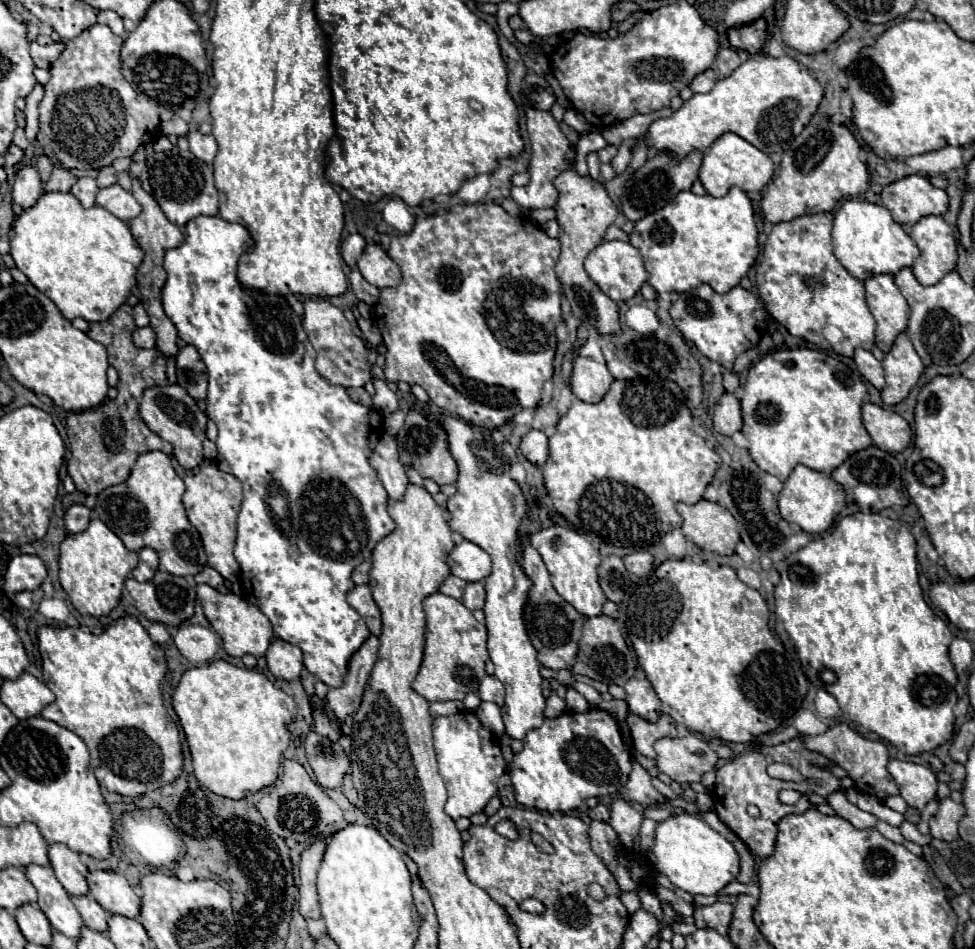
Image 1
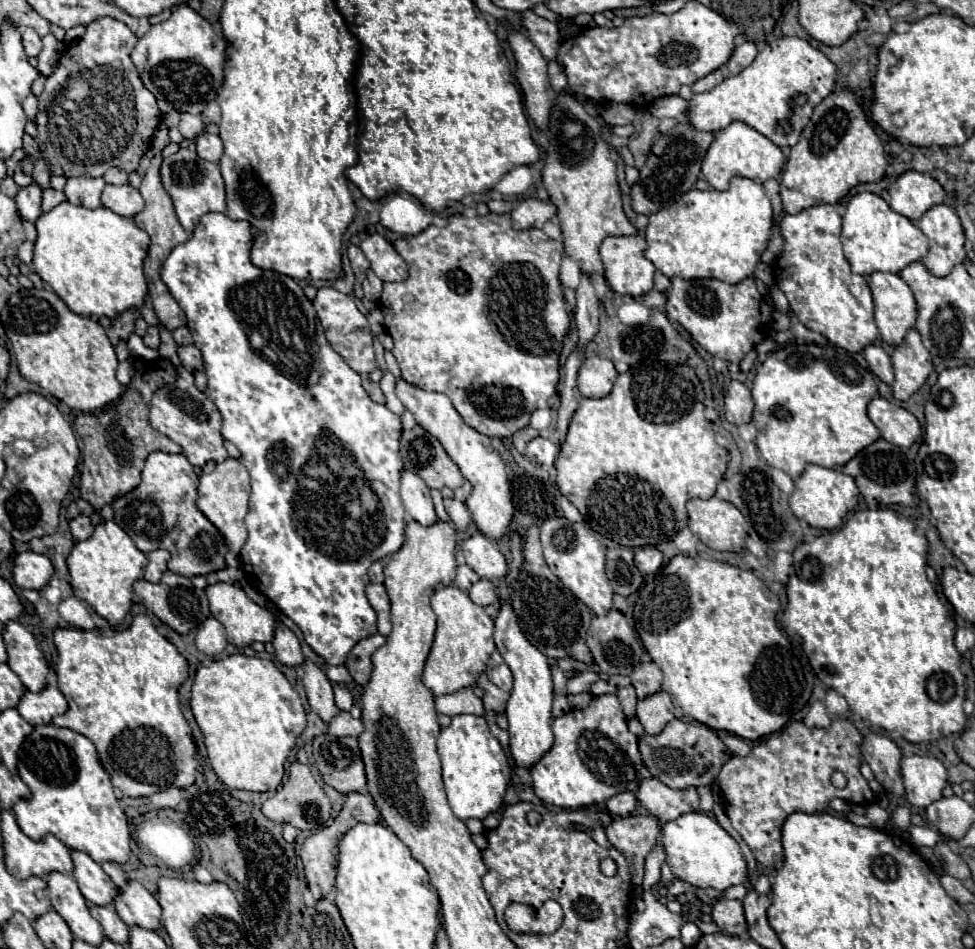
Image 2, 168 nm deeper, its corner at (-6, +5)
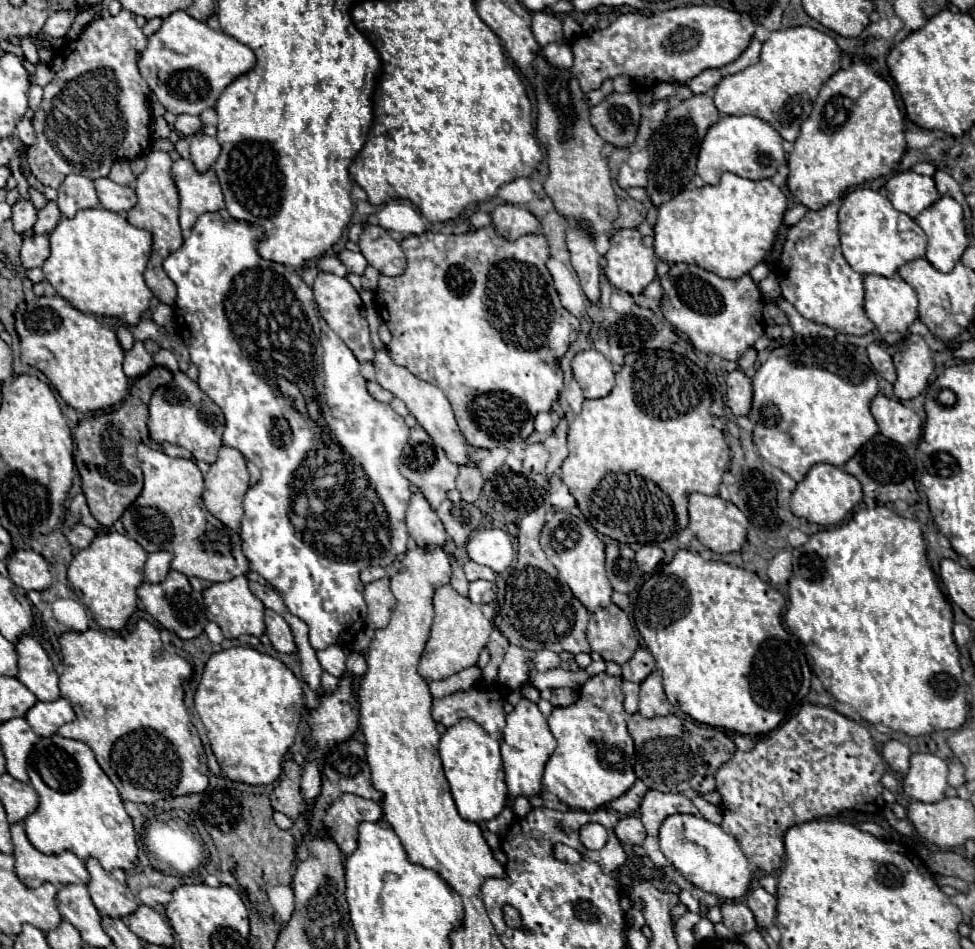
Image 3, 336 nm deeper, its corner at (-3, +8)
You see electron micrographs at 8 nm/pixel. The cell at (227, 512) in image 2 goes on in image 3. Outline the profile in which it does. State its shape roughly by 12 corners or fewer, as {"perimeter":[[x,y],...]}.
{"perimeter":[[221,446],[205,474],[205,508],[235,530],[249,472],[243,454]]}

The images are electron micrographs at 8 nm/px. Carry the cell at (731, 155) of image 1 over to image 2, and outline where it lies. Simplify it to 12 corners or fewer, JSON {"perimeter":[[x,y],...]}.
{"perimeter":[[742,121],[716,133],[702,173],[724,191],[736,175],[764,183],[778,145]]}

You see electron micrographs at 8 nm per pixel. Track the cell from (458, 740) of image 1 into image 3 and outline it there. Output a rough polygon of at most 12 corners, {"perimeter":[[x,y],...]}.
{"perimeter":[[463,718],[439,756],[463,820],[503,810],[499,754],[481,724]]}

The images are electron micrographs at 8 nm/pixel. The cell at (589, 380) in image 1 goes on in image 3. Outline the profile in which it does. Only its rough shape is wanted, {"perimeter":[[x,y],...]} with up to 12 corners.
{"perimeter":[[597,350],[573,358],[585,398],[603,398],[615,384],[611,362]]}

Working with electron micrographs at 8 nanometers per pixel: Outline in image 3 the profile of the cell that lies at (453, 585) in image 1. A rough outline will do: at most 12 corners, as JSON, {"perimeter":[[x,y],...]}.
{"perimeter":[[465,564],[465,576],[469,582],[483,578],[495,582],[497,574],[491,568],[475,564]]}

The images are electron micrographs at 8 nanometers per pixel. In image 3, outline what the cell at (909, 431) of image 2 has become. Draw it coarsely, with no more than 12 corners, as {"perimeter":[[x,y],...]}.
{"perimeter":[[877,394],[871,414],[879,432],[907,446],[921,438],[921,418]]}

